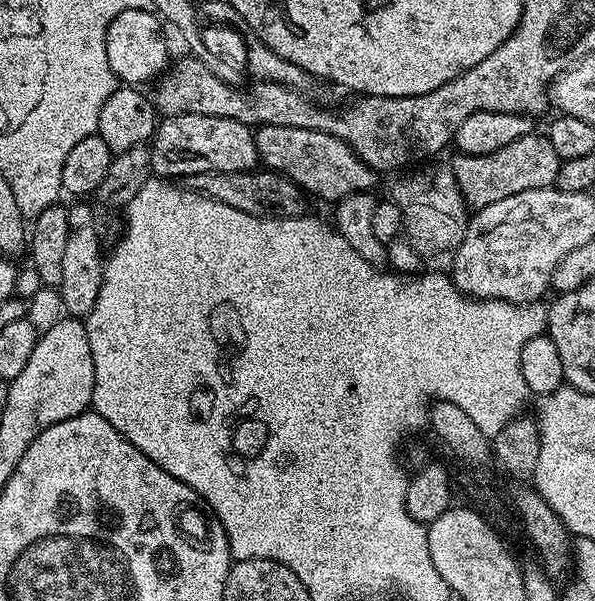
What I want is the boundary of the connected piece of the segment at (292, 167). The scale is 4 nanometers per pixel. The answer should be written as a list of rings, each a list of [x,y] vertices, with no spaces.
[[[262,125],[256,130],[257,156],[266,170],[284,173],[290,177],[306,194],[314,193],[325,201],[336,203],[349,193],[367,193],[374,187],[374,170],[367,167],[339,139],[327,135],[323,131],[311,131],[303,127],[279,127],[278,125]]]

